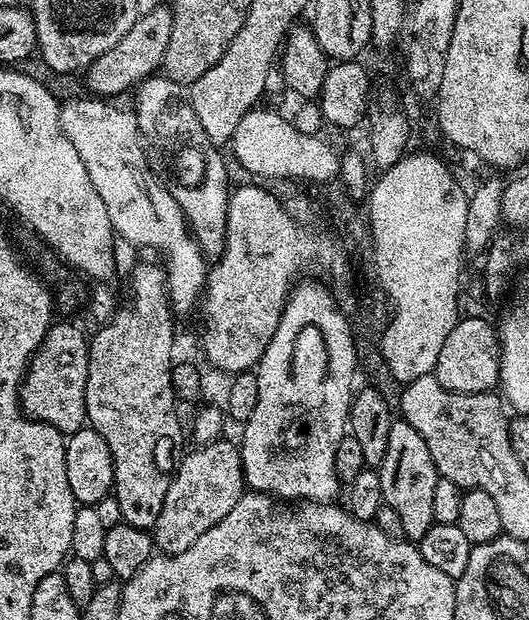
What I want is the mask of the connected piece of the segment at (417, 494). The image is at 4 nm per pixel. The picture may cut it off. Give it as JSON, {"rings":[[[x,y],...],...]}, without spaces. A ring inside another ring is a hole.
{"rings":[[[394,420],[391,424],[391,436],[387,436],[387,456],[383,456],[379,473],[385,505],[395,508],[403,524],[405,538],[414,544],[420,543],[434,523],[434,493],[439,475],[426,441],[407,421]]]}

